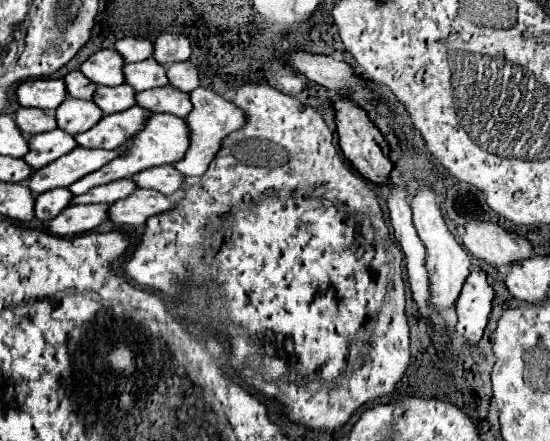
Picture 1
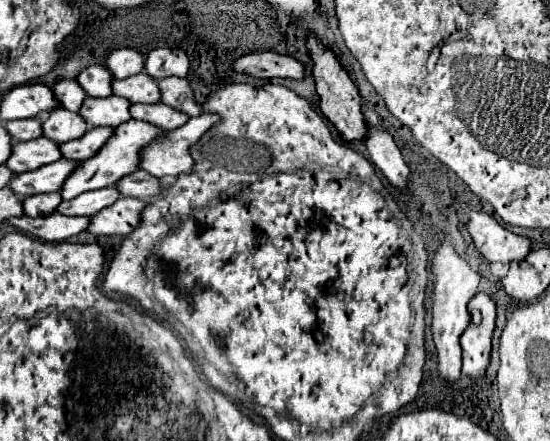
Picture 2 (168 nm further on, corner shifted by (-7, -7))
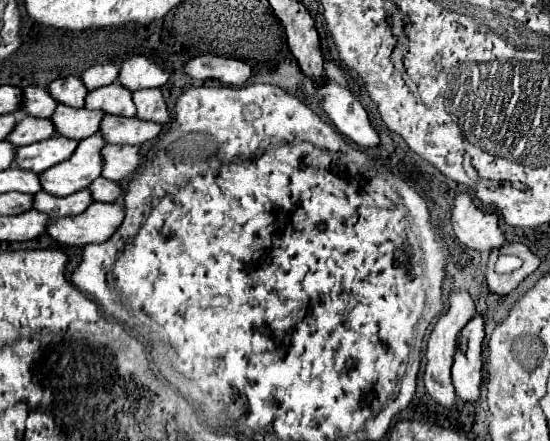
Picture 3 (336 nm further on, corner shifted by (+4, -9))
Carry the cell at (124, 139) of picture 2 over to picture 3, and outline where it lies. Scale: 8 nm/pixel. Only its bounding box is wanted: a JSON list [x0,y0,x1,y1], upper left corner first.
[40,135,104,195]

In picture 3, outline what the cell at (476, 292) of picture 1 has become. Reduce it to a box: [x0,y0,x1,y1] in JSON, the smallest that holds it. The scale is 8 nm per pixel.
[452,315,484,403]

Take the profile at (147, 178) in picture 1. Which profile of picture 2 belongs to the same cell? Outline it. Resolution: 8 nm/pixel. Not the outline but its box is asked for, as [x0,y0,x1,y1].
[115,169,161,199]

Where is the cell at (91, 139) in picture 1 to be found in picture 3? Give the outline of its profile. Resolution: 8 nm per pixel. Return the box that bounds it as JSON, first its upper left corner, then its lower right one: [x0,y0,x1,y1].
[16,137,76,173]

